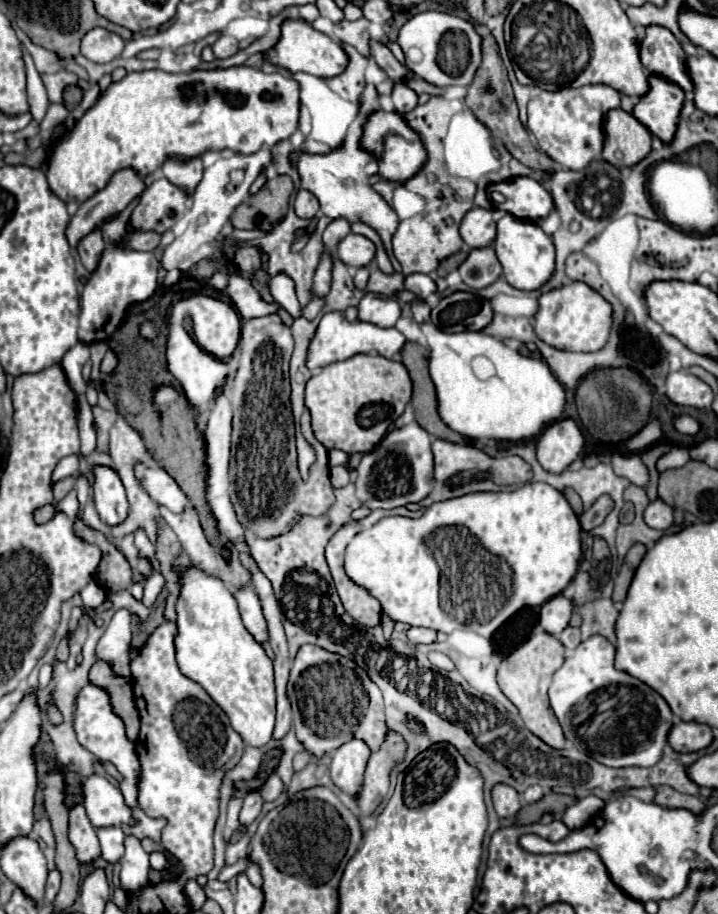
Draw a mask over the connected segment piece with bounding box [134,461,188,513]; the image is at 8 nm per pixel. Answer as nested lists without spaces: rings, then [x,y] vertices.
[[[138,461],[134,463],[134,475],[152,499],[160,505],[166,505],[172,513],[180,513],[182,507],[188,503],[184,491],[164,469],[154,469],[152,465]]]

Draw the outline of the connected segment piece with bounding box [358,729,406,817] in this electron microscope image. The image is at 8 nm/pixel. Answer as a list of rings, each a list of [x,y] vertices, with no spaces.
[[[390,729],[386,731],[386,737],[378,751],[374,751],[366,765],[364,785],[358,797],[358,807],[362,811],[362,817],[370,817],[372,811],[380,805],[384,795],[390,787],[390,773],[396,763],[404,761],[406,757],[406,741],[404,737]]]

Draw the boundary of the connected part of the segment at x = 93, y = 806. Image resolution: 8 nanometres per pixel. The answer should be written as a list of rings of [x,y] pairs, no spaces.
[[[90,775],[82,781],[84,793],[84,807],[94,827],[108,827],[108,825],[130,825],[132,811],[124,803],[124,797],[118,787],[114,787],[102,775]]]

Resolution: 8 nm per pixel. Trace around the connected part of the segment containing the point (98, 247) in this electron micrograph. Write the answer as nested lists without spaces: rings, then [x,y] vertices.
[[[100,229],[94,231],[94,233],[90,233],[90,235],[86,235],[86,237],[80,241],[80,245],[78,245],[78,255],[80,255],[82,265],[84,265],[90,273],[94,273],[94,271],[98,269],[98,263],[100,263],[100,257],[102,257],[104,249],[106,249],[106,243],[102,241]]]

